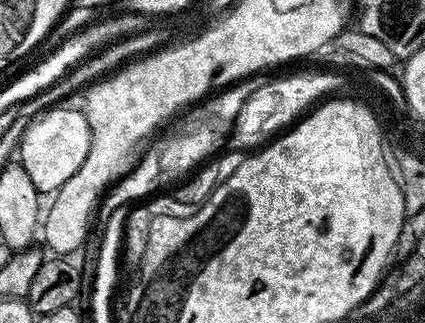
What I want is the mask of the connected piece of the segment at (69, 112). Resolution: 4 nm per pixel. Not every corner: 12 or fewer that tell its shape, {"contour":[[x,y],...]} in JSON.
{"contour":[[41,113],[18,161],[42,195],[55,194],[92,142],[87,113]]}

